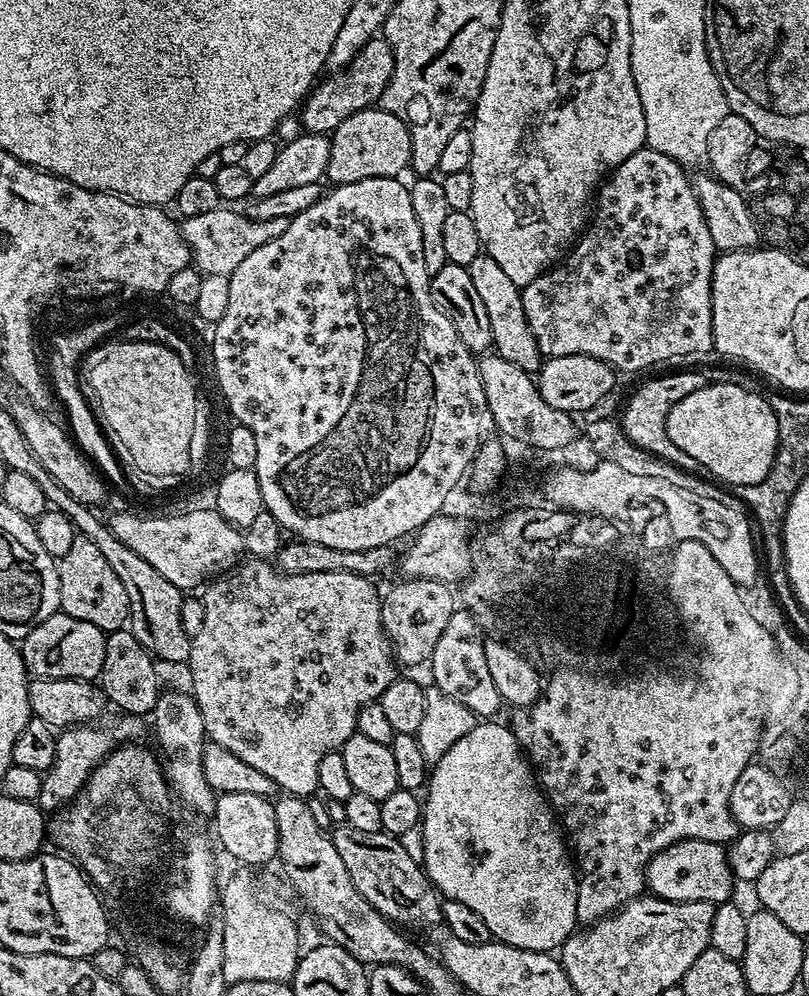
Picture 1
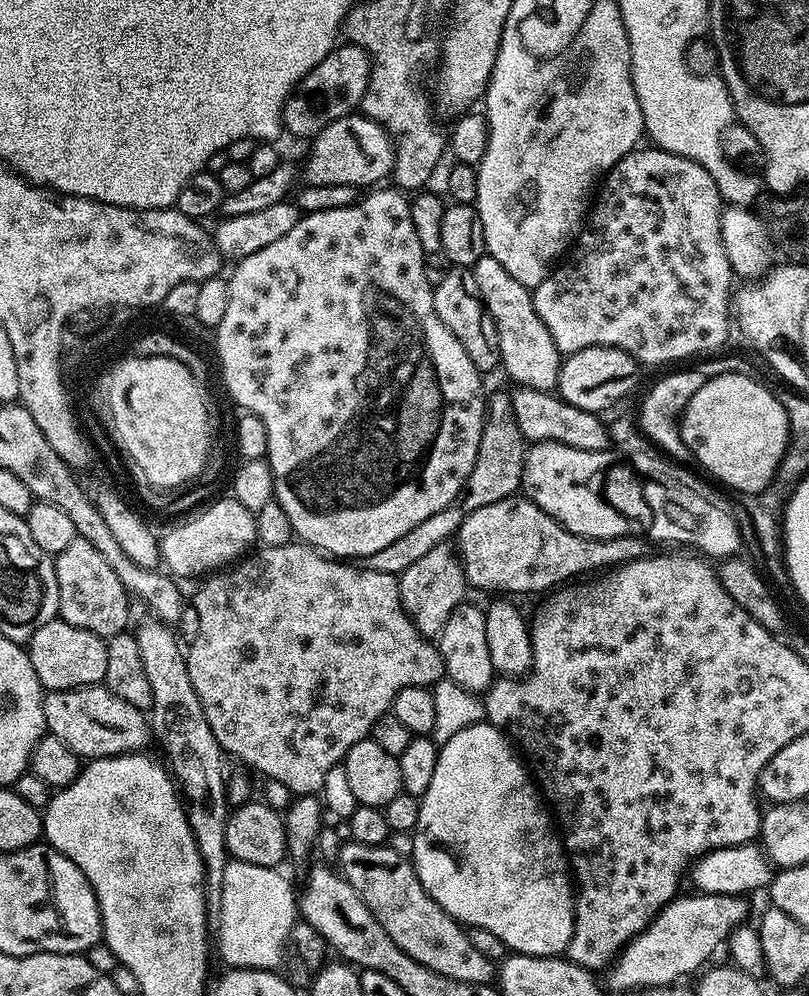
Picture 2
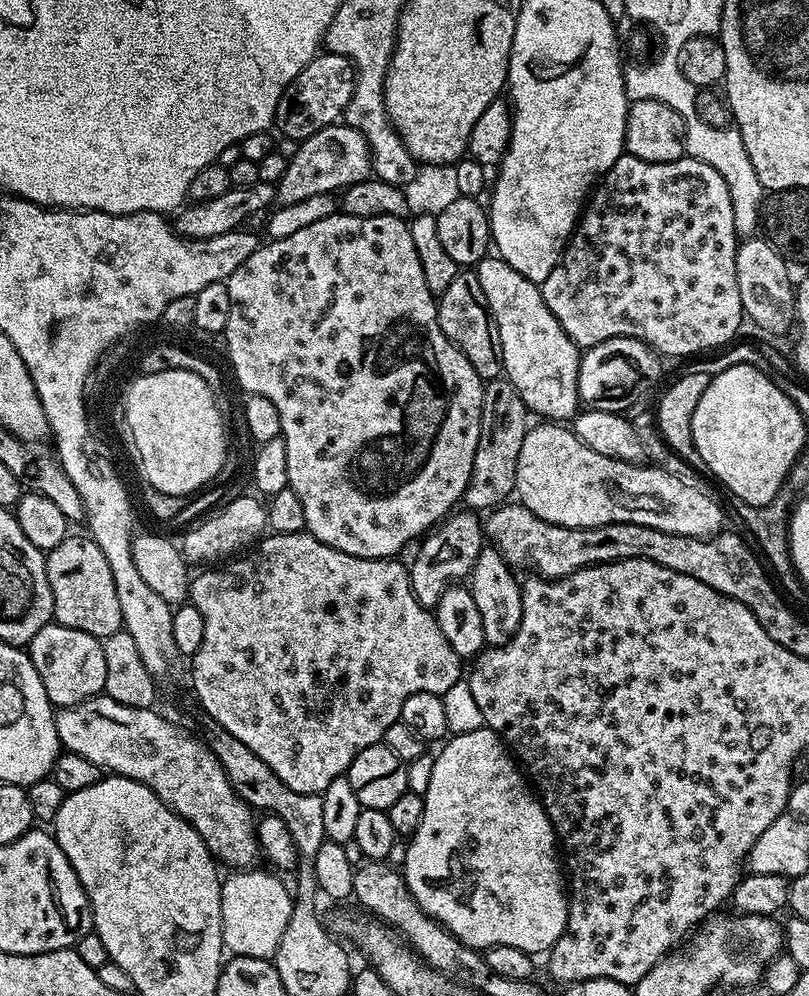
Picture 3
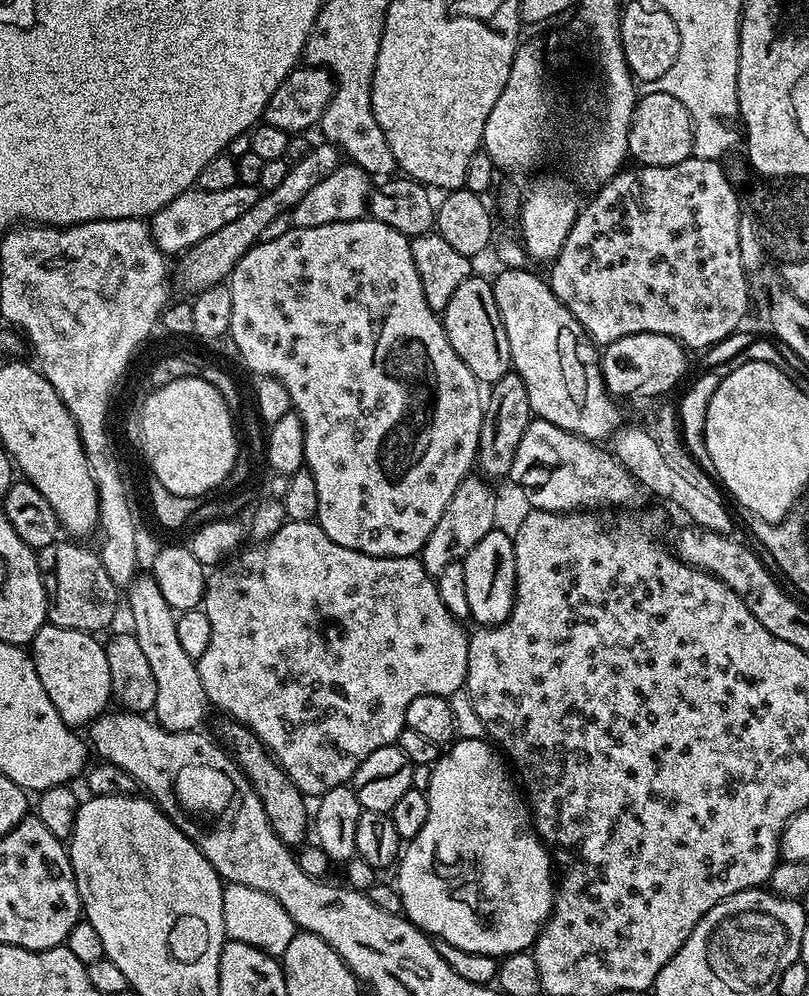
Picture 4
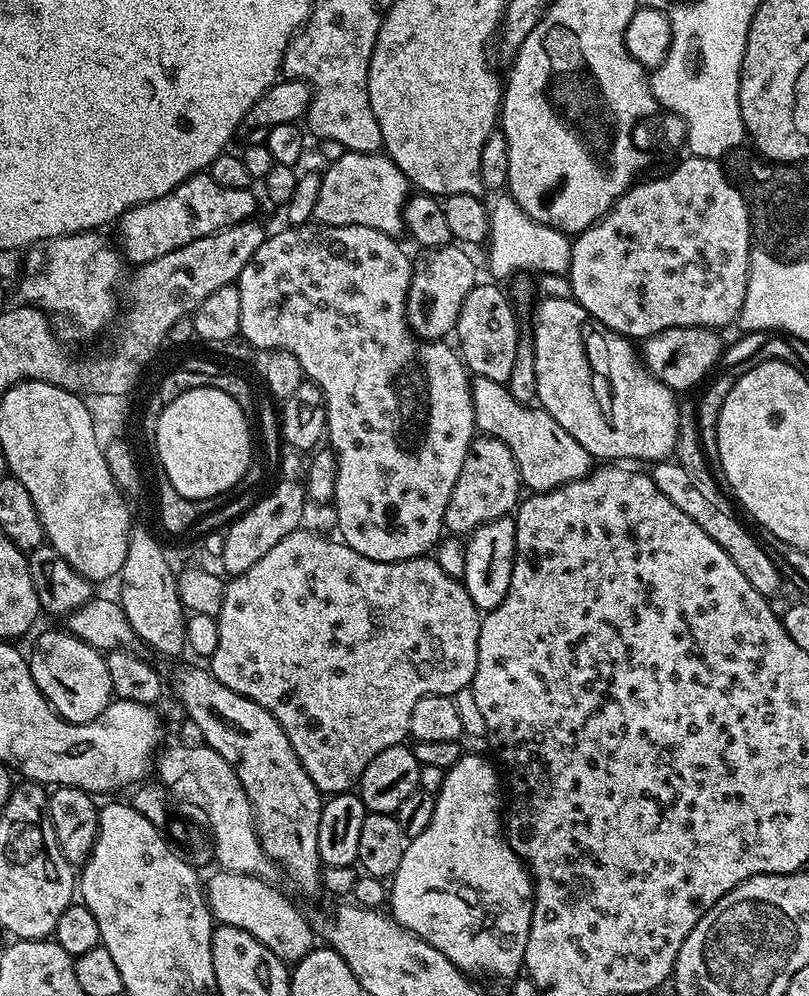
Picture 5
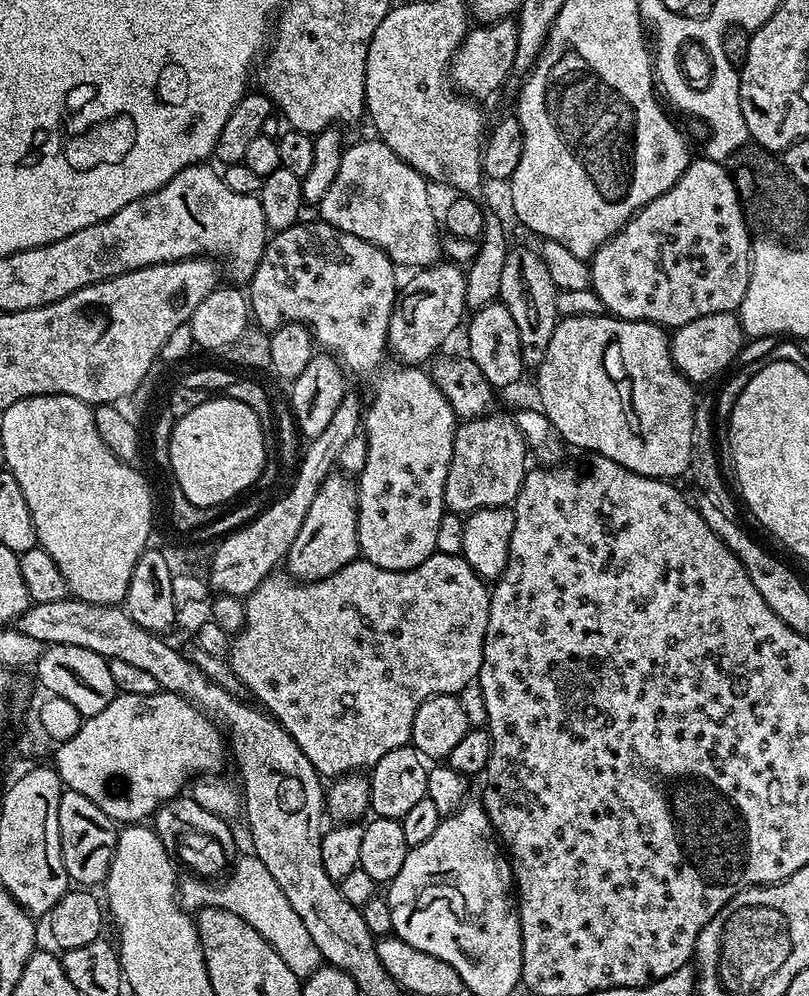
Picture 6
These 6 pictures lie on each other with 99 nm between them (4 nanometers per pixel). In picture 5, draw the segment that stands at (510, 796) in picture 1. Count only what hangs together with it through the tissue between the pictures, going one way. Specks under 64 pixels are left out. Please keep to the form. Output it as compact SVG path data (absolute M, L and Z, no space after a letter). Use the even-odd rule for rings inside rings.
M464 754L454 762L452 768L445 771L441 788L439 792L435 793L436 805L434 806L434 818L430 822L430 826L426 826L426 830L422 830L422 834L411 837L405 843L402 862L398 866L396 875L391 877L390 915L403 928L410 930L415 936L422 938L430 946L434 946L434 950L438 950L463 973L473 974L472 972L481 972L484 976L508 976L507 978L516 978L521 975L524 968L526 942L530 938L534 889L532 886L532 875L528 873L528 867L525 866L524 861L520 859L520 856L508 844L506 828L502 823L502 804L500 808L502 776L498 771L497 765L491 759L489 760L484 756L468 756L468 754Z

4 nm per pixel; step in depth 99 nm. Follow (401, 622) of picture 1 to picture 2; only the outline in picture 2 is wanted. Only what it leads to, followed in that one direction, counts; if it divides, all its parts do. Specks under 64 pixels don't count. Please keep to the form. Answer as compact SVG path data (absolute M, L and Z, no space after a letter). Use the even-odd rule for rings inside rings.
M439 544L437 548L430 550L430 554L418 558L418 562L401 572L398 579L404 613L426 638L439 637L440 631L446 626L446 618L454 614L459 604L465 603L464 566L461 557L448 544Z

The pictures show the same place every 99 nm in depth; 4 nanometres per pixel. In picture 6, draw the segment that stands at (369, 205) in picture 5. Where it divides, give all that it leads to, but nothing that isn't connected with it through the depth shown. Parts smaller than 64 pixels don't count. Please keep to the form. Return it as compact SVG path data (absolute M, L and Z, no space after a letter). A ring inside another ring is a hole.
M378 138L371 139L360 140L357 144L349 143L345 147L338 175L330 185L330 190L326 190L326 198L322 198L318 205L319 219L346 234L354 234L354 238L362 238L378 246L401 269L429 268L442 256L442 232L438 227L438 216L437 213L436 216L432 213L432 208L428 205L429 181L425 173L414 170L405 160L398 158L398 154L390 150L390 146L386 146Z

